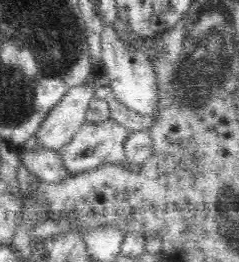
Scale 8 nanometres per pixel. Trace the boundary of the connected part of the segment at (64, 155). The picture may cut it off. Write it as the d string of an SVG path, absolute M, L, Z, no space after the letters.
M111 118L98 123L85 123L77 130L77 134L71 138L71 142L60 148L59 155L61 155L63 165L65 165L69 174L93 170L105 164L117 164L125 167L128 158L125 156L123 144L131 136L131 133L131 130L121 126Z

